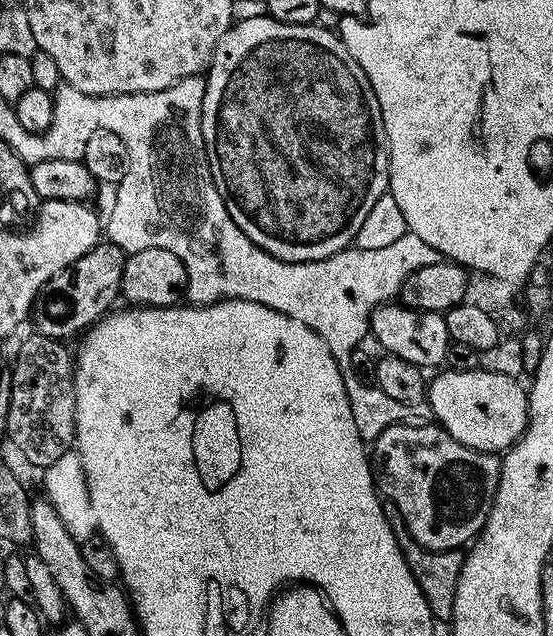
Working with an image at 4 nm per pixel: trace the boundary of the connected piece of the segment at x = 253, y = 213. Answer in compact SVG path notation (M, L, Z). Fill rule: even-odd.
M269 16L249 19L248 21L240 21L232 24L225 36L221 39L221 43L217 47L215 57L211 60L209 72L206 74L205 82L207 81L207 89L203 93L203 134L205 135L205 143L207 144L207 154L209 155L209 163L211 169L215 173L215 182L223 196L225 207L229 211L229 215L233 219L233 223L237 223L239 228L254 245L261 247L269 255L273 255L282 261L289 263L309 263L310 261L324 261L338 253L344 253L355 244L355 236L357 231L361 231L361 227L365 224L365 218L368 217L369 211L373 211L374 205L377 204L377 199L381 199L391 188L391 151L387 139L387 128L383 122L381 115L381 103L377 103L377 95L373 91L373 87L369 83L369 79L365 75L365 71L361 71L361 67L357 63L357 59L353 59L353 55L349 55L349 51L345 47L343 38L331 33L327 29L319 29L318 24L313 25L286 25L280 21L274 21Z

